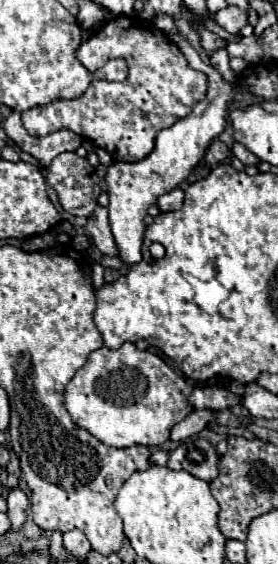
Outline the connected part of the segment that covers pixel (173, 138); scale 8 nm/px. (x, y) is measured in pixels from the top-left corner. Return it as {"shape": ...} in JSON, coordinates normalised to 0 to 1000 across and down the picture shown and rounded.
{"shape":[[[565,28],[558,32],[558,46],[572,53],[586,53],[637,82],[644,89],[665,96],[673,110],[723,124],[730,131],[745,131],[752,138],[752,160],[745,170],[709,181],[687,195],[680,206],[637,213],[629,220],[615,220],[608,227],[586,227],[565,238],[558,248],[558,262],[550,270],[500,284],[500,287],[406,287],[385,298],[385,344],[392,344],[392,397],[399,397],[399,411],[428,443],[428,457],[450,468],[493,468],[507,465],[507,433],[514,433],[514,415],[522,415],[522,394],[514,387],[529,383],[529,372],[543,362],[565,358],[565,351],[594,340],[615,340],[622,333],[637,333],[644,323],[658,323],[680,305],[709,294],[709,287],[737,277],[745,259],[802,234],[809,220],[817,220],[817,199],[831,188],[845,191],[888,191],[903,184],[939,181],[932,170],[917,170],[888,152],[860,152],[860,149],[831,149],[817,145],[759,113],[737,113],[716,96],[687,85],[687,78],[673,74],[673,67],[658,67],[637,50],[629,50],[629,35],[608,28]]]}

